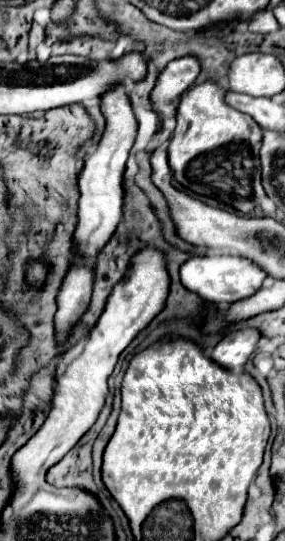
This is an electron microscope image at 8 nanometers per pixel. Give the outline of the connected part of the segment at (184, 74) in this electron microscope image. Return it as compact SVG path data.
M185 55L185 57L179 57L175 61L171 61L161 73L159 73L159 79L157 79L157 85L155 89L151 91L151 103L153 103L153 109L163 117L171 117L175 113L175 109L171 109L169 101L171 99L179 99L183 95L185 89L189 89L197 75L201 73L201 63L197 57L193 55Z

